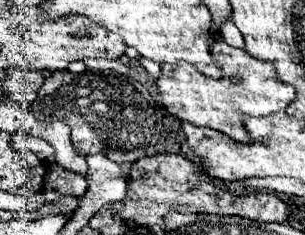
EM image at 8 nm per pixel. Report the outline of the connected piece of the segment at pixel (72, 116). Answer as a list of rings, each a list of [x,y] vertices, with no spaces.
[[[54,72],[46,78],[38,92],[38,98],[28,108],[40,122],[44,120],[64,120],[70,126],[70,140],[74,148],[82,154],[106,154],[110,160],[136,162],[144,156],[172,152],[184,158],[196,160],[196,156],[186,148],[184,134],[180,130],[182,122],[166,114],[160,96],[150,92],[138,80],[118,74],[118,72],[90,72],[80,74]]]

